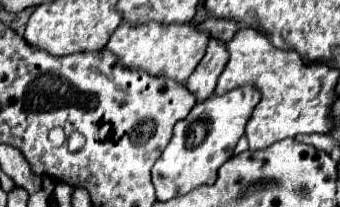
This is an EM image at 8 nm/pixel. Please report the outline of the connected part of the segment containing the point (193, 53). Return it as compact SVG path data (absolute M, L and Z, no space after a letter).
M149 22L149 24L121 24L111 40L107 42L107 48L119 56L119 60L123 62L123 66L127 68L137 68L137 70L145 70L153 76L163 76L163 78L173 78L179 82L185 82L195 66L201 62L205 48L209 42L209 32L207 30L199 30L193 24L157 24L157 22Z

